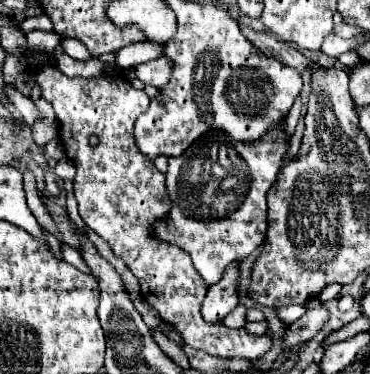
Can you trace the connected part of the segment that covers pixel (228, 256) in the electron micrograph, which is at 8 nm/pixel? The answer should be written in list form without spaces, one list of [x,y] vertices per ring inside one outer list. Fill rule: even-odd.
[[[283,124],[273,128],[263,140],[255,144],[239,144],[231,138],[199,138],[183,156],[169,158],[167,170],[167,192],[171,200],[171,210],[165,218],[153,222],[151,234],[155,240],[171,242],[183,248],[191,260],[199,276],[205,280],[207,286],[213,286],[221,280],[225,268],[233,262],[243,262],[251,256],[265,240],[267,230],[267,190],[277,178],[277,172],[283,164],[283,156],[287,152],[287,142],[283,138]]]

